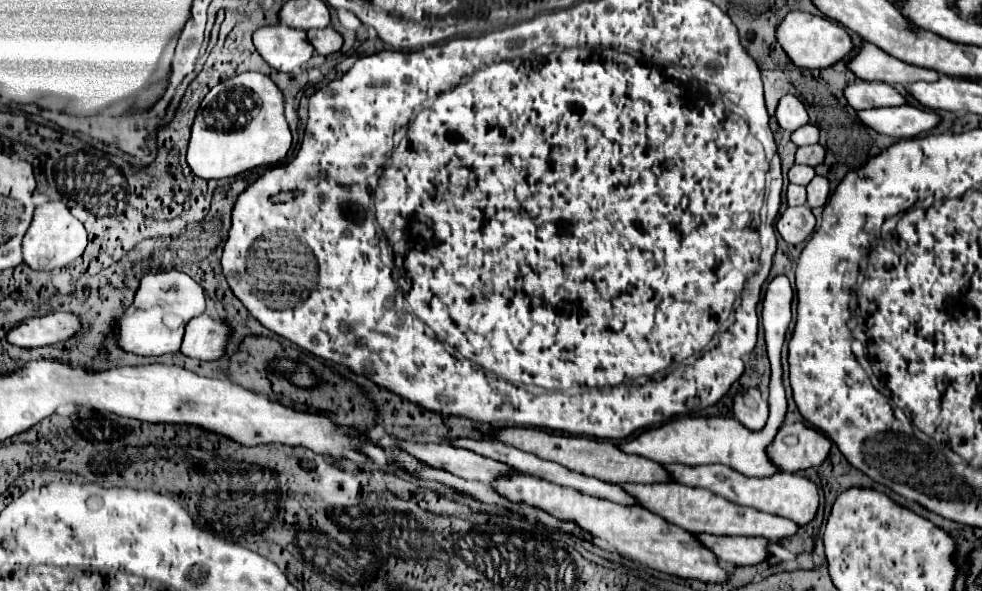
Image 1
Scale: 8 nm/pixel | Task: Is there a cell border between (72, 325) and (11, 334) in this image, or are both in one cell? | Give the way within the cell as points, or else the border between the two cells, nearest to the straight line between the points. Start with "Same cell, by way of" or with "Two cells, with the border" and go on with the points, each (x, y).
Same cell, by way of (42, 337)

